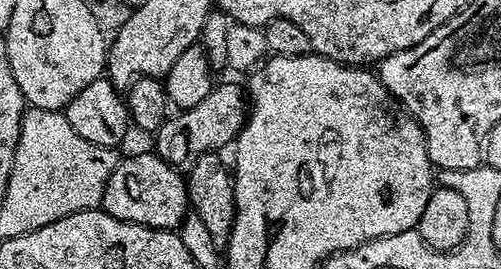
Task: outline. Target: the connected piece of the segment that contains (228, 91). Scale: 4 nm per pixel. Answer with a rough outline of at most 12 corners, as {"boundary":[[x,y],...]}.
{"boundary":[[216,83],[154,133],[156,153],[187,172],[232,145],[248,119],[244,87]]}

